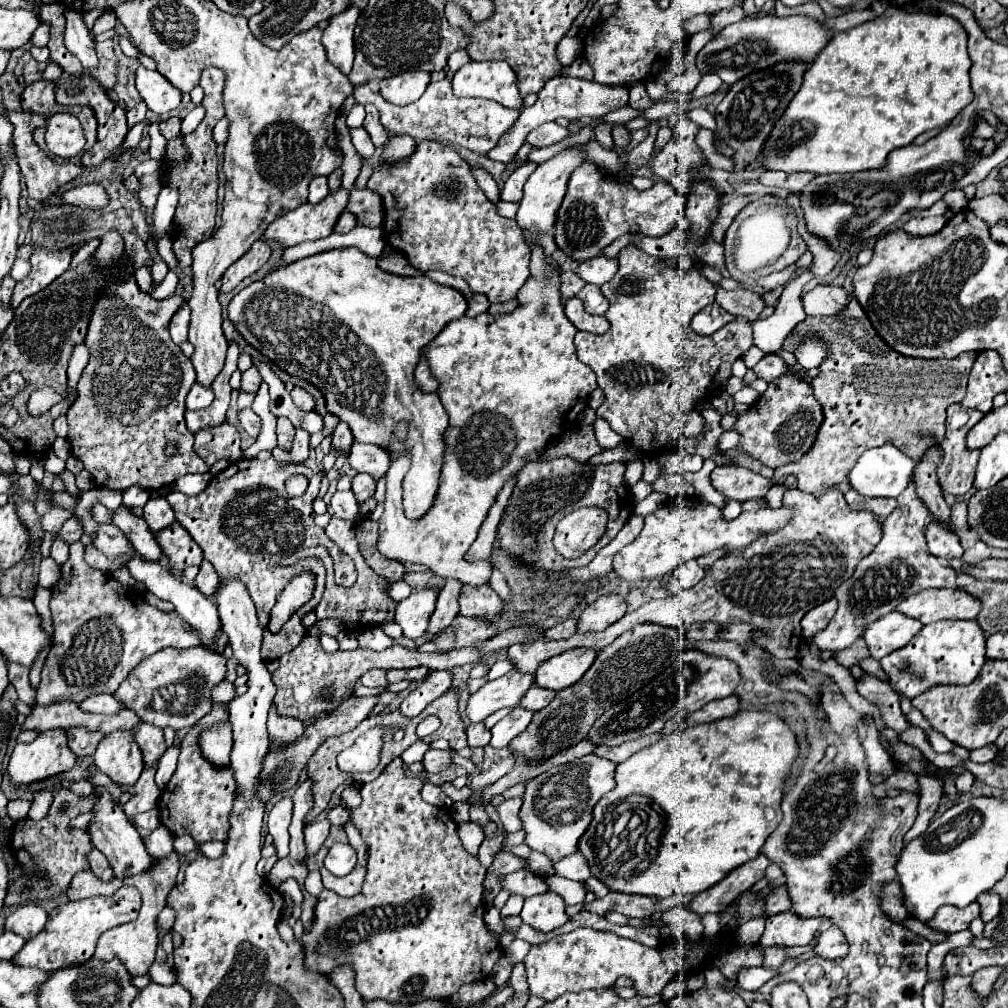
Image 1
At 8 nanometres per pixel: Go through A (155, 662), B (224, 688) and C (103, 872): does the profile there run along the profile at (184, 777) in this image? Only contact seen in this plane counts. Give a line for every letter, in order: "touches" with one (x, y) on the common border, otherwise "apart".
A: touches (203, 716)
B: touches (221, 703)
C: apart

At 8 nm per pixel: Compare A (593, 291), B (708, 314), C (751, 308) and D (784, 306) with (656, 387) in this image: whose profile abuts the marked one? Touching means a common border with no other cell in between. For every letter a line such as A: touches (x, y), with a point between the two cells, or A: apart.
A: touches (607, 300)
B: touches (706, 334)
C: touches (744, 316)
D: touches (752, 333)

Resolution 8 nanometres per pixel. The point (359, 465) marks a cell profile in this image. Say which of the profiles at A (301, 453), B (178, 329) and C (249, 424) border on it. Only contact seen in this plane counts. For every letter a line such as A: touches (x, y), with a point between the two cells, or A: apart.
A: apart
B: apart
C: apart

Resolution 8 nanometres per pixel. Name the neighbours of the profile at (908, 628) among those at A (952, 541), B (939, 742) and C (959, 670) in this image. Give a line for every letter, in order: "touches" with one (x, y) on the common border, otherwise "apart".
A: apart
B: apart
C: touches (903, 646)

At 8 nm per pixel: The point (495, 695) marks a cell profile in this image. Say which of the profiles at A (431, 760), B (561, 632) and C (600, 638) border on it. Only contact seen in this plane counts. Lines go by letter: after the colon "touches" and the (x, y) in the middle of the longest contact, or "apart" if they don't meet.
A: apart
B: apart
C: touches (524, 671)

